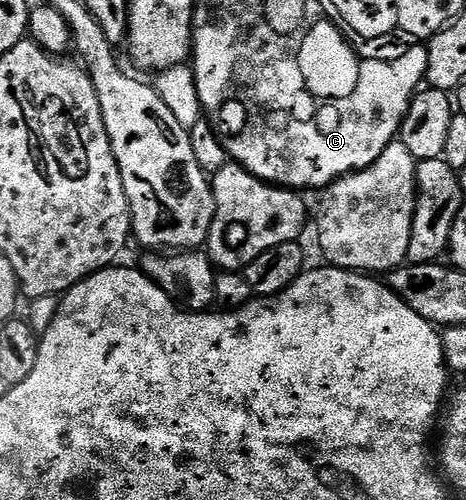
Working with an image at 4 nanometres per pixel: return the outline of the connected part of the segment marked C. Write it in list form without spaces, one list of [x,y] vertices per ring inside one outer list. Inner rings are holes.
[[[235,20],[231,22],[232,29],[204,29],[203,24],[195,24],[193,32],[199,35],[199,46],[192,47],[191,67],[195,72],[198,97],[201,98],[204,111],[219,110],[226,100],[231,99],[235,99],[243,107],[243,117],[240,118],[239,124],[243,127],[244,136],[233,137],[232,145],[230,144],[229,156],[234,163],[246,165],[247,160],[256,160],[257,163],[267,167],[268,183],[288,190],[304,190],[303,188],[323,190],[334,184],[341,176],[348,176],[351,172],[360,172],[363,168],[368,168],[391,145],[391,141],[400,135],[400,128],[410,108],[411,100],[420,91],[427,74],[427,49],[423,44],[411,45],[404,58],[396,63],[364,63],[362,69],[357,70],[351,94],[343,94],[343,98],[337,98],[319,94],[311,88],[301,66],[303,48],[287,48],[287,40],[291,40],[291,34],[277,34],[277,38],[273,42],[267,42],[263,48],[251,48],[251,44],[261,46],[263,40],[255,42],[249,36],[235,36],[233,32]],[[241,67],[266,78],[252,79],[241,70]],[[294,92],[299,92],[299,105],[296,108],[292,108],[287,100],[279,100],[279,96],[291,96]],[[286,152],[287,165],[279,172],[279,167],[283,164],[279,156],[285,155]]]

